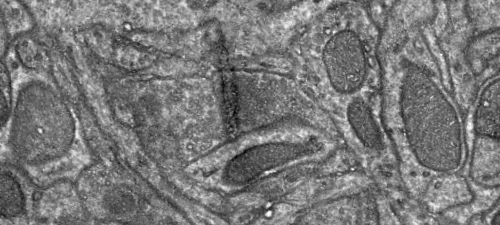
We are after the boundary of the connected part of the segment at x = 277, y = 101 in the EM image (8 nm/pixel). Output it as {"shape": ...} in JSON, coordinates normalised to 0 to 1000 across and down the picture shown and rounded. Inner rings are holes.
{"shape":[[[456,302],[422,311],[416,333],[448,511],[458,627],[570,529],[600,533],[680,618],[680,591],[660,511],[582,333]]]}

